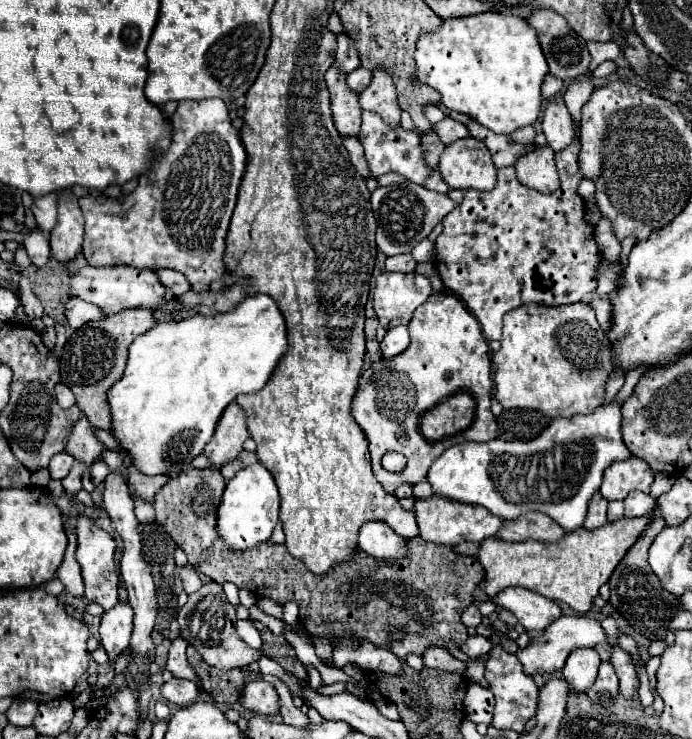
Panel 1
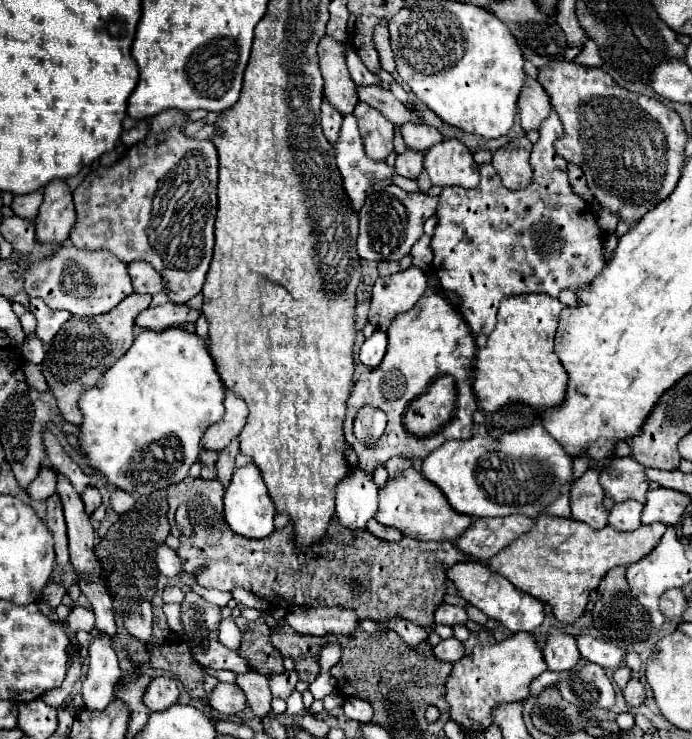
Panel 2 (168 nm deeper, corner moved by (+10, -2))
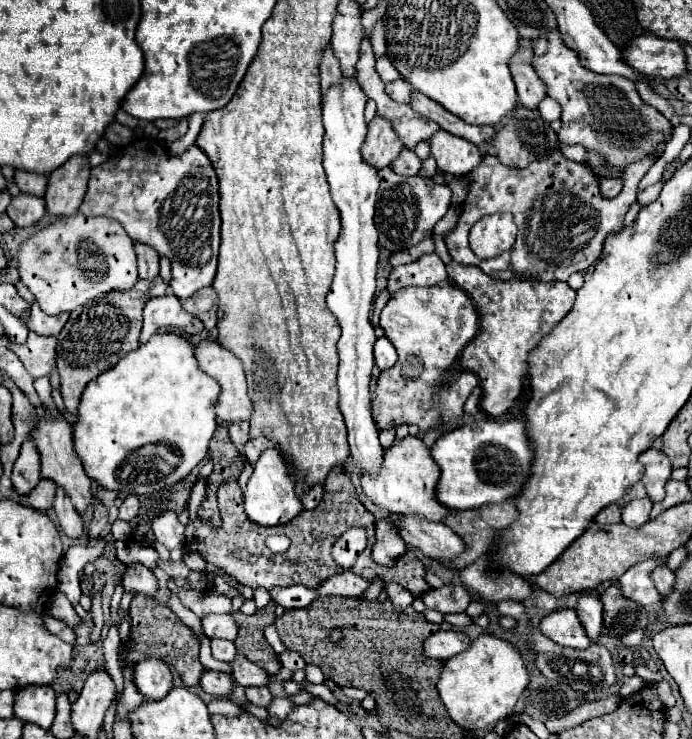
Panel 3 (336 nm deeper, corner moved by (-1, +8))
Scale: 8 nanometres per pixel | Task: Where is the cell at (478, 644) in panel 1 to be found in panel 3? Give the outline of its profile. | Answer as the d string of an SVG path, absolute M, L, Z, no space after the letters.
M439 630L437 634L431 634L425 640L425 654L429 658L441 658L441 660L449 660L461 652L465 652L469 648L471 640L465 632L455 632L455 630Z

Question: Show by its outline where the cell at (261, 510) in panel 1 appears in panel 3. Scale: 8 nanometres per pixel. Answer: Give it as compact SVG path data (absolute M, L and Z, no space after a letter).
M275 448L265 450L259 456L259 460L253 464L253 474L243 492L245 514L249 516L251 522L261 524L261 526L281 526L281 524L287 524L289 520L293 520L303 510L303 506L295 494L295 482L293 482L291 474L287 472L287 468L289 466L287 466L285 458Z

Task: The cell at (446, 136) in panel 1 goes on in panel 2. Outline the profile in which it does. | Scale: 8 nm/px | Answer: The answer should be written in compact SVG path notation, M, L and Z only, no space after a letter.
M404 124L400 126L400 134L406 146L416 152L426 152L430 146L444 140L434 126L426 126L426 124Z

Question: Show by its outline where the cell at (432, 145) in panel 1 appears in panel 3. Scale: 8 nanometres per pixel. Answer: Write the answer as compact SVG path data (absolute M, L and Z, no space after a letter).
M403 148L401 154L391 162L391 168L403 176L417 176L421 170L421 158L413 150Z

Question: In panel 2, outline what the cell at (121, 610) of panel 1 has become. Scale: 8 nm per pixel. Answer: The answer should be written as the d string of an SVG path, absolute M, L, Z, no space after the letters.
M108 634L92 640L88 672L82 682L84 708L90 712L102 712L114 700L114 684L120 680L122 670L118 666L116 652Z

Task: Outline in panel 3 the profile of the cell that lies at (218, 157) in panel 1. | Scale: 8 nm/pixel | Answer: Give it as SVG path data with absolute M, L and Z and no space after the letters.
M145 140L143 146L129 144L121 148L115 156L107 162L95 166L91 170L87 194L79 208L85 216L107 216L117 220L133 242L147 244L155 248L161 256L171 260L171 290L179 300L187 300L197 290L211 286L217 270L217 256L219 256L219 178L213 170L213 162L207 154L191 144L181 156L173 156L167 152L163 142L159 140Z

